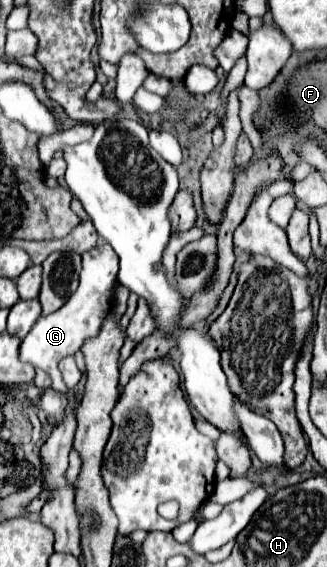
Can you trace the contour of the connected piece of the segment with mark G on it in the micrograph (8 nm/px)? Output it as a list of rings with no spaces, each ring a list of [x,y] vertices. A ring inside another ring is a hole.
[[[99,243],[91,251],[83,253],[83,271],[81,271],[77,291],[69,297],[69,301],[59,311],[45,315],[45,317],[39,317],[37,323],[33,325],[33,329],[27,333],[27,337],[21,343],[21,349],[19,349],[21,361],[31,363],[33,367],[41,367],[43,371],[47,371],[53,379],[51,387],[55,391],[67,393],[67,385],[63,383],[63,377],[57,369],[57,363],[63,357],[79,351],[83,341],[87,337],[93,337],[93,333],[99,331],[103,317],[111,309],[111,289],[117,281],[117,269],[119,269],[117,263],[119,263],[119,259],[115,257],[115,251],[107,243]]]

